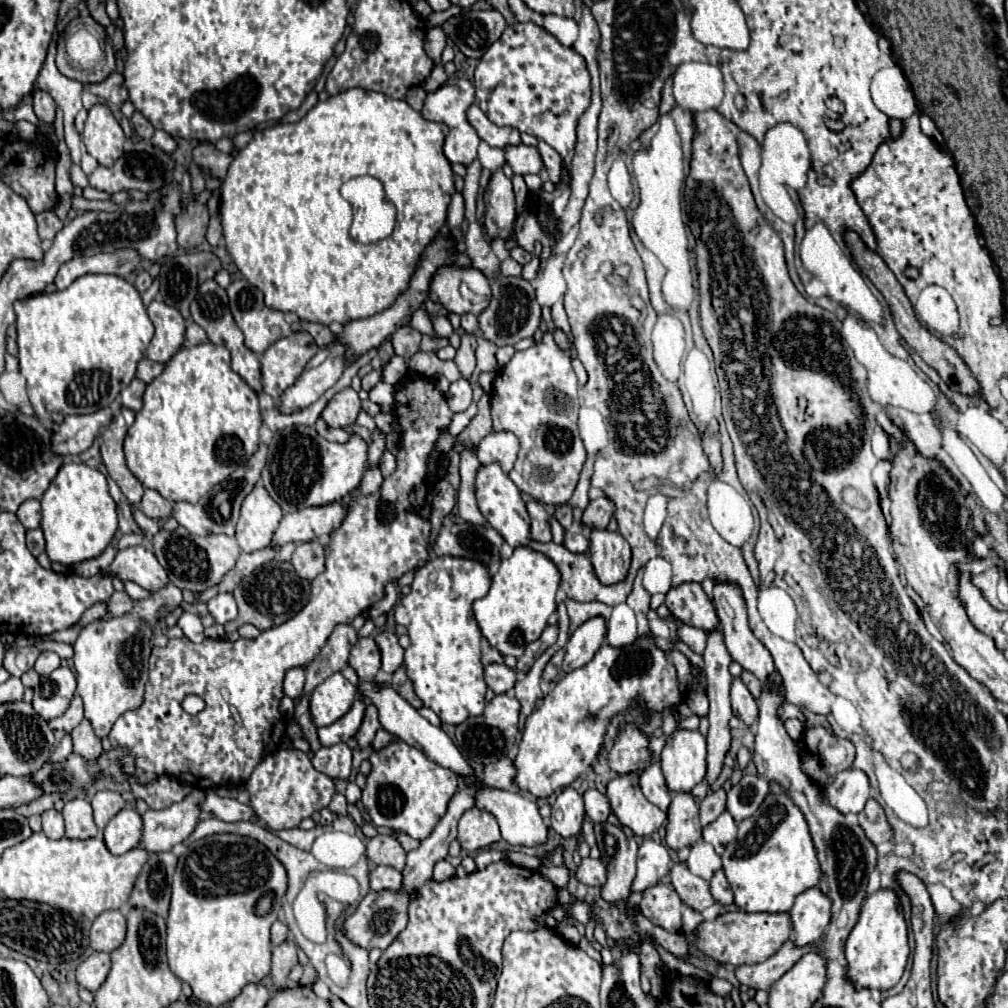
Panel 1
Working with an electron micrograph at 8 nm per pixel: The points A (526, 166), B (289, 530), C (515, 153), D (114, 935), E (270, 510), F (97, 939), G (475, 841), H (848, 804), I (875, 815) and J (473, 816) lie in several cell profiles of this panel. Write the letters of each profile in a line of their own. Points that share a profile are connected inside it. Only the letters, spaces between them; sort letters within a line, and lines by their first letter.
A C
B
D F
E
G J
H
I

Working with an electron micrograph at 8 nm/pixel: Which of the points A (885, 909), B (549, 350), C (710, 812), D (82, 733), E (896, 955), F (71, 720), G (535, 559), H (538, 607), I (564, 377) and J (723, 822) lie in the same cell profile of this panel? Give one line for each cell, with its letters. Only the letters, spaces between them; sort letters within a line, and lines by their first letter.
A E
B I
C
D
F
G H
J

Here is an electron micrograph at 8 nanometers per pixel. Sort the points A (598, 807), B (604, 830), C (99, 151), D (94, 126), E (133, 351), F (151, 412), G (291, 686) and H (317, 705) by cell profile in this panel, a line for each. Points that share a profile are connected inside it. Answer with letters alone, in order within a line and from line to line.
A
B
C D
E
F
G
H

